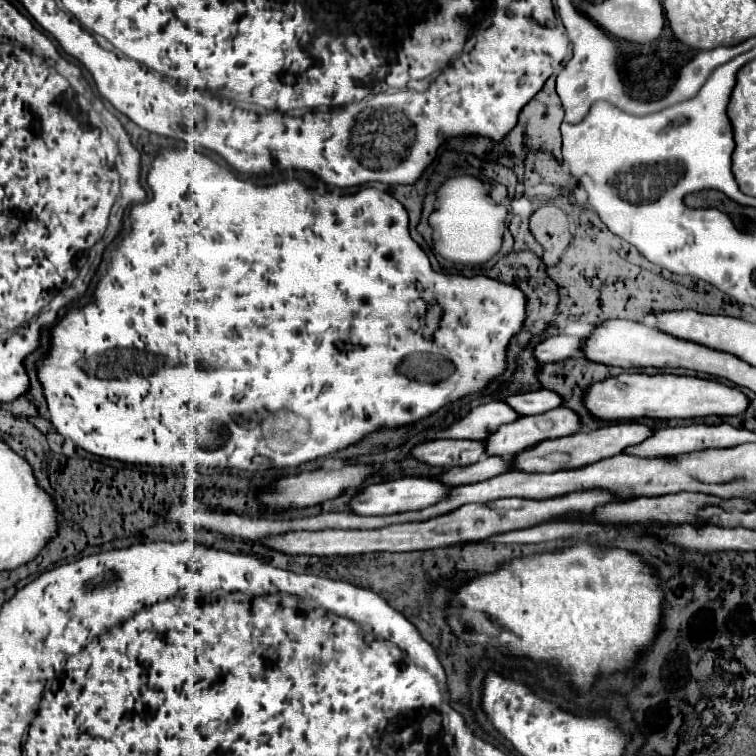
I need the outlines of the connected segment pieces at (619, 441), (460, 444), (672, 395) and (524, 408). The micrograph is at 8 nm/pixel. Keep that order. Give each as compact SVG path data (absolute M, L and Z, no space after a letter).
M611 423L607 427L589 431L589 433L575 433L573 437L543 441L543 445L535 445L533 449L525 449L525 453L515 455L515 469L519 471L561 471L561 469L579 469L585 465L591 465L595 461L621 455L623 449L635 447L649 439L653 435L653 429L641 423Z
M433 439L427 443L419 443L411 451L411 455L435 467L465 467L477 463L485 451L487 451L485 441Z
M623 373L619 377L607 379L605 383L593 385L589 395L585 397L585 407L597 419L605 421L633 421L639 417L693 419L707 415L743 415L749 407L749 399L743 395L741 389L711 379L673 373Z
M549 389L529 391L529 393L521 393L521 395L509 395L503 401L509 403L517 413L523 413L523 415L537 415L537 413L545 413L545 411L551 411L551 409L563 405L561 395L557 395Z

